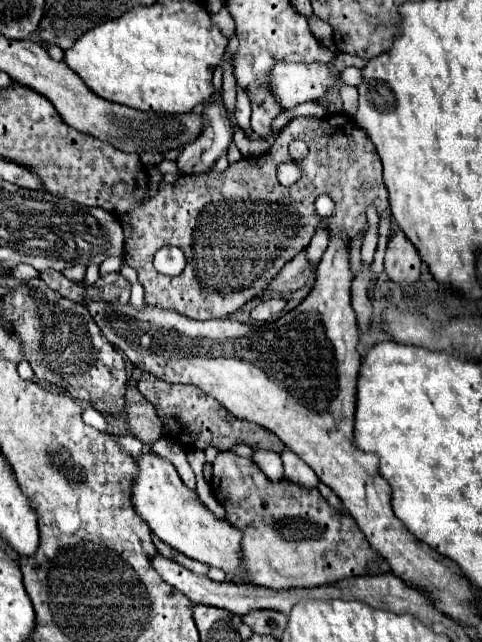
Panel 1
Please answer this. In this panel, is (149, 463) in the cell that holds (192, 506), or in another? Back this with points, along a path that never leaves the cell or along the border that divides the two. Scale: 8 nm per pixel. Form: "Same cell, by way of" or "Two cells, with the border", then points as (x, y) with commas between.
Same cell, by way of (189, 509), (148, 493)

